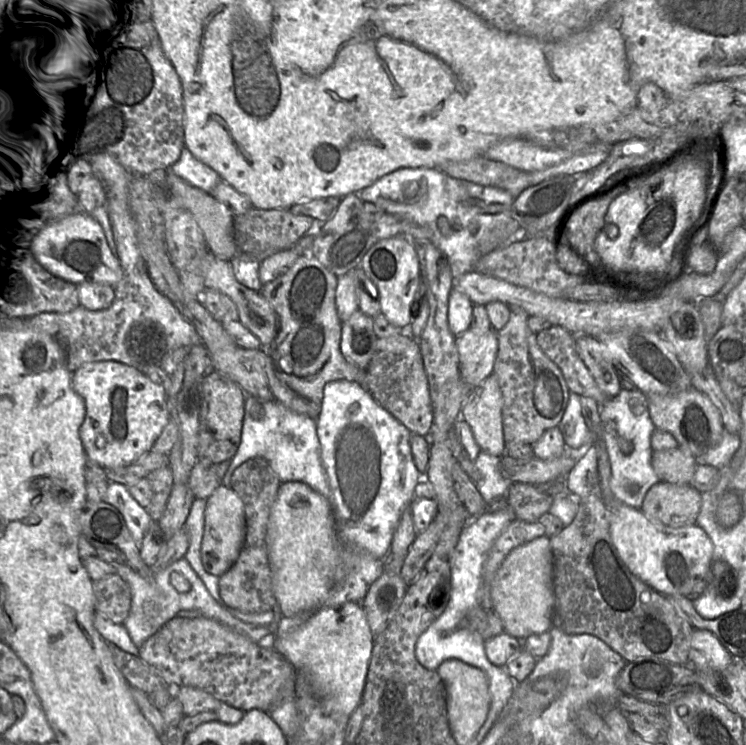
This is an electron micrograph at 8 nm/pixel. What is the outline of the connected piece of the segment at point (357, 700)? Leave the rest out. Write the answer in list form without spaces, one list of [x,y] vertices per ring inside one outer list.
[[[361,603],[324,607],[278,641],[285,658],[309,682],[328,713],[350,717],[361,703],[375,638]]]

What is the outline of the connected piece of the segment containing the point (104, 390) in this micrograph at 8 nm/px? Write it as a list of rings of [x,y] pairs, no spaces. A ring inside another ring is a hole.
[[[104,360],[89,362],[82,365],[72,373],[72,387],[80,396],[83,397],[85,401],[86,413],[84,421],[82,422],[79,429],[79,436],[82,441],[86,456],[89,459],[97,462],[104,469],[126,466],[137,460],[143,454],[149,452],[170,419],[169,397],[166,394],[164,388],[153,382],[145,373],[121,362]]]

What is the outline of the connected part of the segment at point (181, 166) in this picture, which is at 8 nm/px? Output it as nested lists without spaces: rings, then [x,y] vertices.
[[[185,146],[179,159],[171,168],[178,177],[208,193],[212,193],[217,184],[222,181],[215,170],[196,159]]]

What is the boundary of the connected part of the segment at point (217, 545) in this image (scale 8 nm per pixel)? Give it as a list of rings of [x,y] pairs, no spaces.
[[[221,483],[206,501],[201,542],[201,561],[204,569],[219,577],[226,573],[239,557],[245,537],[246,517],[243,501],[231,487]]]

